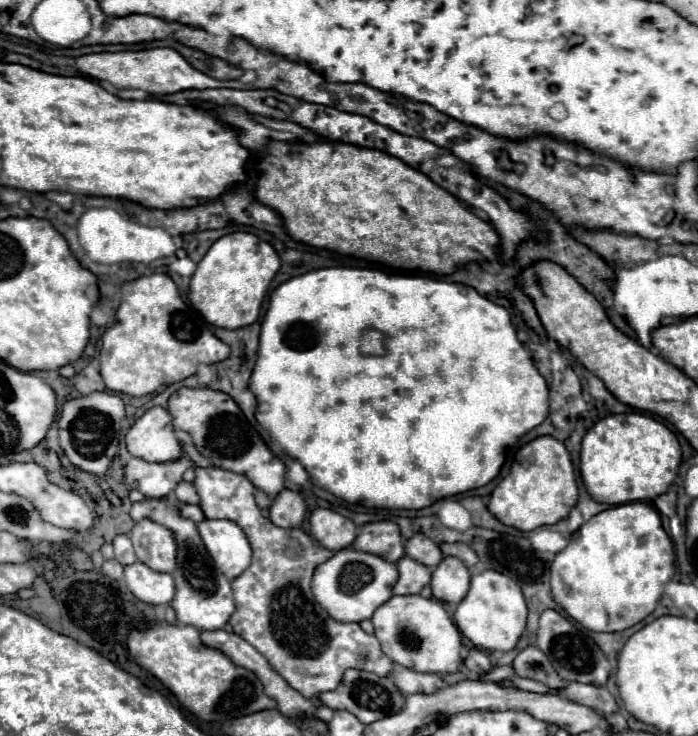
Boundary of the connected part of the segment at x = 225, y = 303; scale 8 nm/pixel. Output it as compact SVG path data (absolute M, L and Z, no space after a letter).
M232 232L216 240L206 256L200 260L190 282L190 304L204 316L204 320L218 328L244 328L258 320L262 300L272 278L280 268L276 250L248 232Z

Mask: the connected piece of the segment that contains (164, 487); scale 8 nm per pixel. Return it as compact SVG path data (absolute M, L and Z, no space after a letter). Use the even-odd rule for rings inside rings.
M130 458L124 468L124 478L130 488L138 488L144 496L162 498L168 496L178 482L182 482L182 476L188 468L196 468L190 458L180 458L178 462L174 460L168 464Z

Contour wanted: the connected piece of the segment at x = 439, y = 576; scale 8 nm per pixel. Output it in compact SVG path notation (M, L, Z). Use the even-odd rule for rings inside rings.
M446 556L434 568L430 586L434 598L450 604L460 604L470 588L470 572L458 558Z

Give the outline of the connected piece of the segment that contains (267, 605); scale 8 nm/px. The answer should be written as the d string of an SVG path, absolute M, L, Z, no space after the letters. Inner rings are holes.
M218 466L196 468L192 484L204 516L236 522L252 546L250 568L232 580L236 602L236 612L230 618L232 630L266 656L270 666L280 672L294 690L306 698L316 698L322 692L338 688L344 672L350 668L378 676L390 676L390 672L394 672L396 664L380 650L376 636L366 634L356 622L346 624L330 618L316 602L310 588L314 568L330 560L334 552L316 544L302 528L284 530L264 518L254 502L254 486L242 474ZM298 680L306 680L306 686L298 688Z

